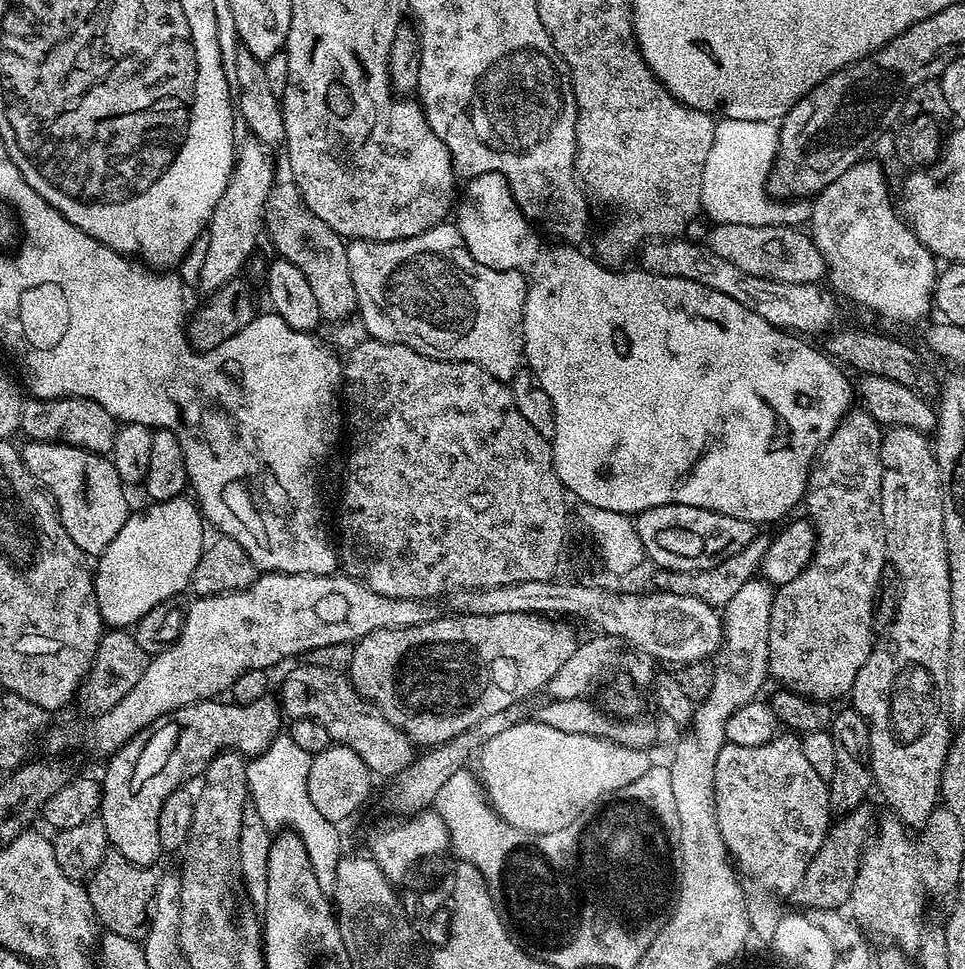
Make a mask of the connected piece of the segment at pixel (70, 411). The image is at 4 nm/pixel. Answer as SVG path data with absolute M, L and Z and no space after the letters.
M64 396L61 400L38 400L28 398L20 406L21 433L28 435L29 441L51 440L61 444L73 444L87 452L111 453L116 437L118 421L98 402L81 396Z

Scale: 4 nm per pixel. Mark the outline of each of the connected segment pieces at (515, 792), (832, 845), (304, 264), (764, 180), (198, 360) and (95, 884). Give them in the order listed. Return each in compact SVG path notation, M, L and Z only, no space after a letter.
M526 723L512 725L510 730L485 742L478 753L481 768L478 776L498 815L529 837L543 838L546 834L554 834L554 830L562 830L562 826L570 826L574 818L578 818L592 803L629 786L630 782L641 778L650 765L649 753L645 749L627 748L597 736L566 734L566 730L554 730L545 724Z
M868 806L853 808L843 813L829 827L828 837L818 850L808 867L808 872L798 882L798 886L790 893L790 900L801 904L801 909L822 911L840 910L845 907L854 890L854 882L858 878L860 859L864 857L865 848L869 847L868 835L872 832L872 812Z
M277 182L272 185L264 207L264 228L267 239L269 236L273 246L276 247L275 255L281 260L294 262L294 266L298 266L298 270L302 270L306 282L310 282L310 290L318 301L318 310L325 321L339 322L357 315L354 282L350 278L348 244L334 230L330 230L330 226L326 226L326 222L322 222L322 218L318 218L318 214L314 214L314 210L310 210L310 206L306 206L296 184Z
M716 120L714 146L710 146L710 154L706 158L700 195L700 207L706 216L708 212L709 221L742 226L800 226L803 220L805 223L809 219L810 208L803 199L785 202L770 195L768 187L778 149L780 130L773 121Z
M274 314L267 315L256 315L247 326L238 330L238 334L226 338L226 342L222 342L214 350L193 354L186 362L186 399L184 413L179 421L184 427L185 433L183 432L183 435L189 441L193 440L186 455L192 462L196 462L196 460L224 460L224 464L209 466L208 484L197 486L194 500L203 519L211 527L213 524L219 535L228 536L234 542L238 542L238 546L242 546L242 550L246 550L246 554L250 554L257 569L263 570L265 573L305 572L307 576L331 576L338 568L338 552L334 544L332 548L331 542L328 541L328 528L324 525L324 512L320 509L320 492L316 489L316 475L320 472L320 464L327 462L328 455L332 452L332 443L340 436L340 424L342 428L342 400L340 397L342 392L342 360L341 357L335 356L337 353L331 347L328 349L319 340L319 335L311 332L299 332L286 326L286 322L282 322L282 318L278 318Z
M109 850L104 855L100 865L86 881L92 914L101 929L119 936L135 937L136 931L145 927L158 887L158 876L154 873L152 868L138 866L117 852Z

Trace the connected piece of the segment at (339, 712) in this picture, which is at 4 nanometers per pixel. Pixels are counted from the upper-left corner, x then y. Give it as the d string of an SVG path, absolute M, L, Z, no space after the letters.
M300 662L288 672L284 685L278 691L278 699L285 717L292 720L310 718L316 720L332 735L337 745L344 745L357 752L362 762L377 777L395 778L414 759L414 745L406 733L398 730L382 715L370 700L364 699L352 687L347 675L331 672Z

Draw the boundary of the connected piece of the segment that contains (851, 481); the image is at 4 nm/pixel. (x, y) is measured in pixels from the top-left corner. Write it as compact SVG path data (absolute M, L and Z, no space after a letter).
M867 410L856 411L849 411L840 421L812 461L802 504L808 507L807 519L816 529L816 549L806 570L802 570L794 582L786 582L775 589L767 640L771 679L781 680L785 689L827 702L835 702L839 696L847 697L851 693L858 670L862 670L866 658L870 658L874 647L874 609L878 603L876 587L888 560L882 518L882 428Z

